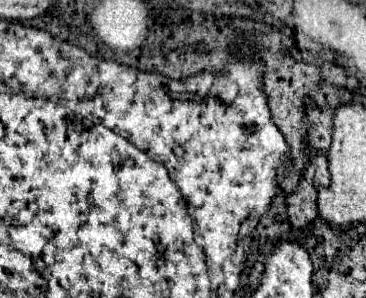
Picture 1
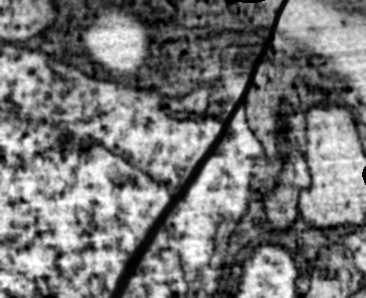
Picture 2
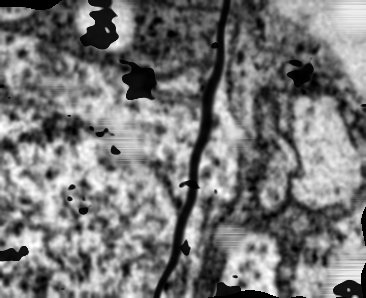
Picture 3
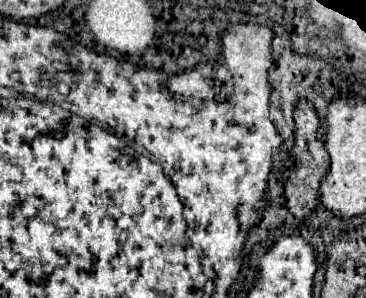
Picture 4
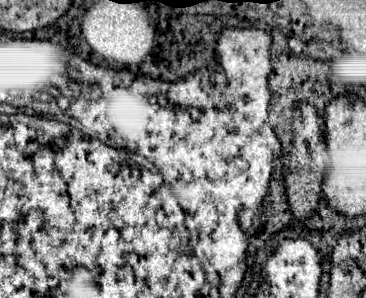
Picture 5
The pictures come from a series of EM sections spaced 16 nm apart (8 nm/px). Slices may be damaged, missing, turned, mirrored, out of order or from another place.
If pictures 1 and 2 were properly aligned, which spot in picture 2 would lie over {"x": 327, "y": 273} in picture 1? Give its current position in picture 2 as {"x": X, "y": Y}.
{"x": 310, "y": 277}

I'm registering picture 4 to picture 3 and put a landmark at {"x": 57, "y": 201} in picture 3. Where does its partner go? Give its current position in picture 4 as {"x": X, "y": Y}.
{"x": 69, "y": 198}

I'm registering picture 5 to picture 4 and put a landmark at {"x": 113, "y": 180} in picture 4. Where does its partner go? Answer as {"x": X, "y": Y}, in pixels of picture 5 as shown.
{"x": 115, "y": 191}

